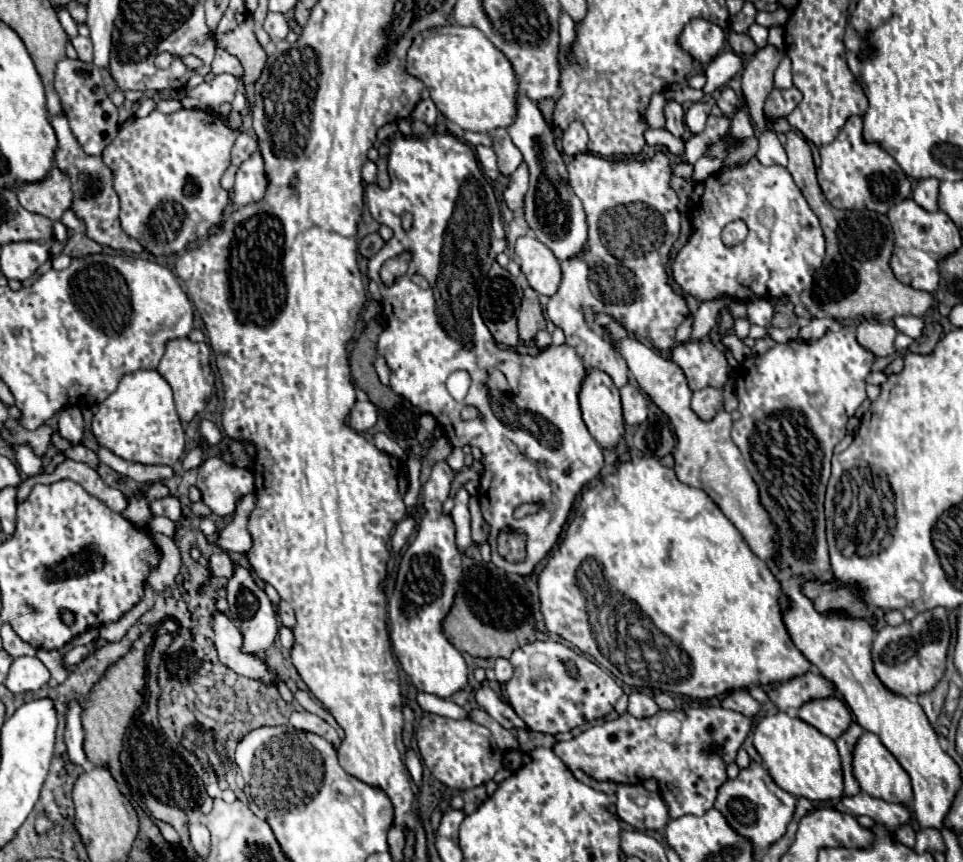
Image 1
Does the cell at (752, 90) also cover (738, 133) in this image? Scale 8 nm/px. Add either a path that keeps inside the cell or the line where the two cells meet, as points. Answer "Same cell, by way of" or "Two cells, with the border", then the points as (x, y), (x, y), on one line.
Two cells, with the border (738, 92), (742, 93), (742, 95), (744, 96), (746, 102), (746, 109), (750, 114), (750, 119), (753, 125), (754, 135)

